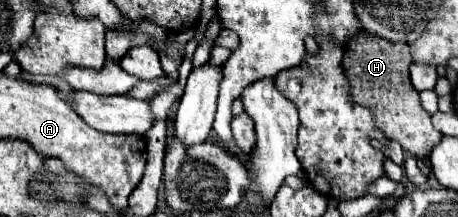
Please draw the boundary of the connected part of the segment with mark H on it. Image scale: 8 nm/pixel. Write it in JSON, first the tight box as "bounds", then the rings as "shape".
{"bounds":[344,34,442,158],"shape":[[[358,34],[344,46],[344,70],[352,86],[354,102],[374,110],[378,128],[390,138],[400,142],[402,148],[412,152],[418,158],[428,158],[432,148],[440,142],[442,132],[432,126],[432,116],[422,108],[420,94],[412,88],[408,78],[408,66],[412,64],[412,56],[408,44],[396,42],[390,44],[382,38],[374,38],[372,34]]]}

